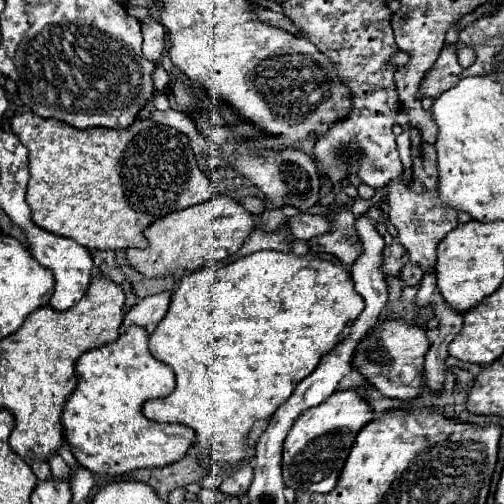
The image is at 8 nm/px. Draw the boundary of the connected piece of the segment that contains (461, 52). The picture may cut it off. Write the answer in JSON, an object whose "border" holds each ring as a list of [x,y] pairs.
{"border":[[[458,45],[458,61],[461,66],[467,68],[472,65],[476,59],[476,55],[472,48],[468,48],[464,45]]]}

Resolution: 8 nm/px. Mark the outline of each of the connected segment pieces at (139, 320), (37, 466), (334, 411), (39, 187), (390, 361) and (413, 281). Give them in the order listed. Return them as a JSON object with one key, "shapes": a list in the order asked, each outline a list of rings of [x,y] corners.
{"shapes":[[[[170,292],[154,294],[154,296],[148,296],[148,298],[140,300],[124,316],[122,330],[128,330],[130,326],[142,326],[142,328],[150,328],[152,324],[156,326],[164,318],[164,314],[168,310],[168,304],[170,304]]],[[[32,460],[30,462],[30,466],[32,466],[32,470],[34,470],[34,474],[38,476],[38,480],[48,480],[50,478],[50,466],[46,464],[46,460]]],[[[336,390],[322,404],[304,412],[294,422],[284,442],[284,484],[288,488],[294,488],[296,492],[330,492],[336,486],[334,470],[338,470],[340,476],[346,456],[356,438],[356,432],[360,432],[360,428],[368,424],[372,418],[372,408],[354,390]]],[[[24,112],[24,114],[18,114],[12,118],[12,132],[20,138],[20,142],[28,148],[28,166],[30,166],[30,182],[28,182],[28,192],[26,192],[26,202],[28,206],[32,208],[32,220],[36,226],[52,232],[52,234],[60,234],[64,238],[72,238],[74,242],[78,242],[80,246],[88,248],[88,250],[124,250],[124,248],[144,248],[144,244],[148,244],[148,240],[144,238],[144,230],[156,222],[158,218],[170,214],[170,212],[176,212],[176,210],[182,210],[182,208],[188,208],[188,206],[194,206],[194,204],[200,204],[200,202],[206,202],[208,198],[214,196],[214,188],[212,188],[212,182],[206,178],[206,174],[198,168],[196,164],[196,158],[194,158],[194,152],[188,144],[188,136],[178,132],[176,128],[170,128],[170,126],[160,126],[152,120],[136,120],[134,124],[130,124],[128,128],[86,128],[86,130],[80,130],[80,128],[72,128],[68,124],[64,124],[62,120],[56,120],[56,118],[42,118],[42,116],[36,116],[34,112]]],[[[388,320],[378,324],[356,348],[354,368],[362,372],[384,396],[412,400],[420,394],[422,372],[424,372],[424,354],[430,342],[426,332],[414,324],[402,320]]],[[[408,262],[400,272],[400,280],[404,282],[404,286],[416,286],[422,280],[422,276],[424,276],[424,272],[412,262]]]]}

